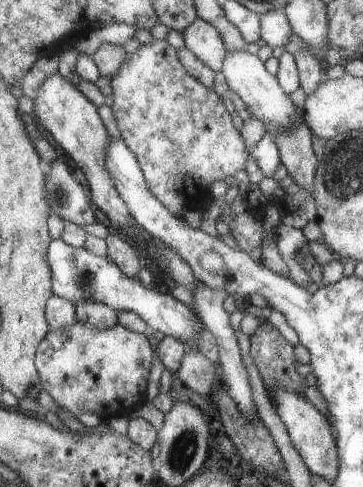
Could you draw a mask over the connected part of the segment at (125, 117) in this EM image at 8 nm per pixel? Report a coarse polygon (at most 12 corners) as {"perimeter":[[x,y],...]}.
{"perimeter":[[166,40],[110,79],[121,140],[179,218],[247,149]]}

